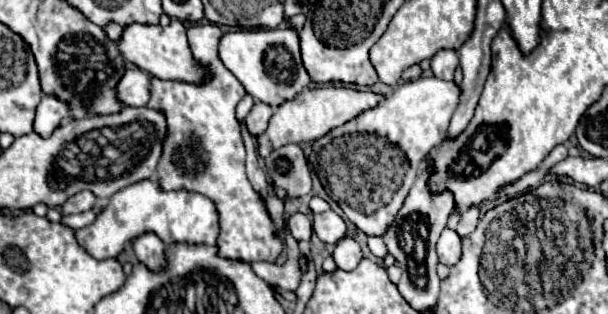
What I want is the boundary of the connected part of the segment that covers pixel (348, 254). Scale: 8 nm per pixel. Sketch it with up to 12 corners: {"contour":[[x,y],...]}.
{"contour":[[344,237],[334,247],[340,269],[352,271],[362,261],[360,245]]}

